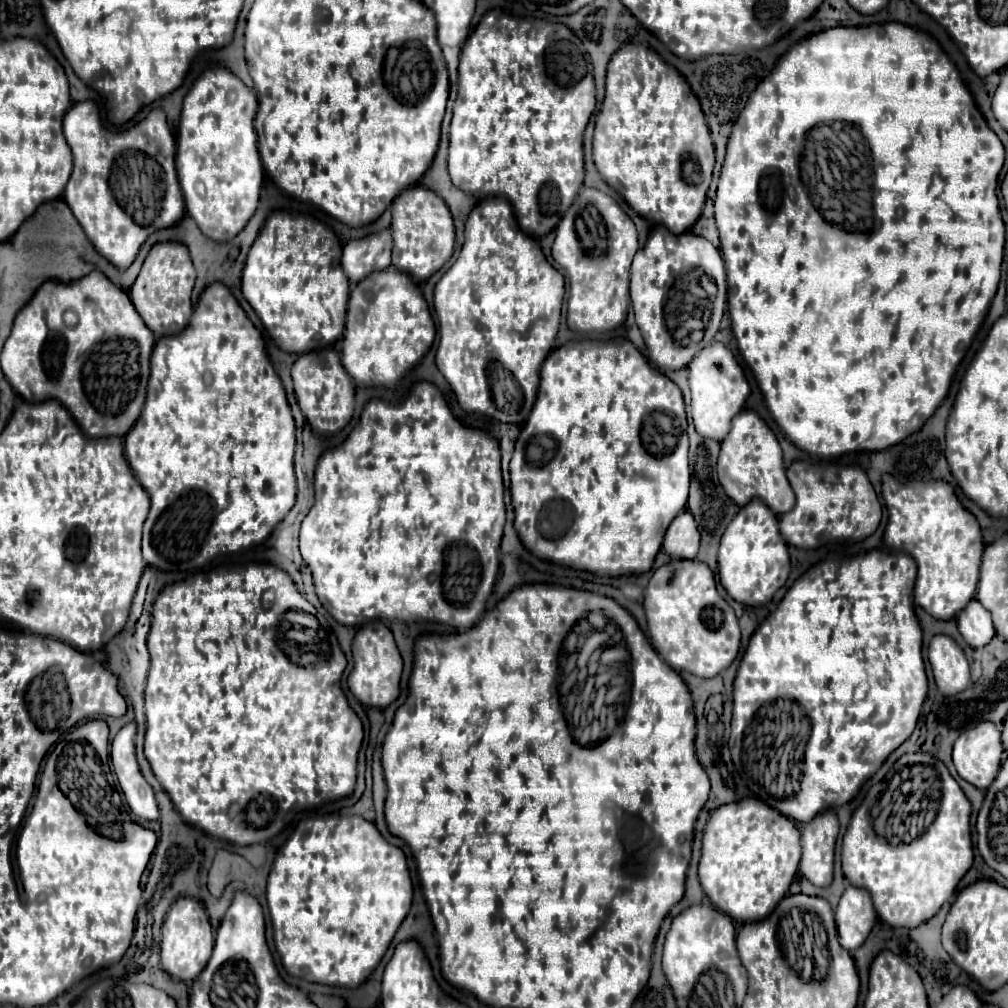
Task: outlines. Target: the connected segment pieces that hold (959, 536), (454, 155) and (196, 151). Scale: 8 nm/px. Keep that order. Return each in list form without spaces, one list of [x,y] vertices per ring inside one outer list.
[[[883,475],[883,487],[881,487],[883,501],[889,511],[889,523],[885,529],[885,545],[909,553],[919,567],[917,583],[915,583],[915,603],[921,605],[927,613],[931,613],[935,619],[953,619],[975,595],[977,581],[979,581],[979,563],[983,555],[983,537],[981,527],[973,513],[969,513],[959,499],[955,497],[953,487],[947,481],[911,481],[911,483],[899,483],[893,475]]]
[[[491,9],[483,15],[475,31],[467,37],[461,57],[459,57],[459,95],[453,105],[453,119],[451,119],[449,136],[449,154],[447,159],[448,173],[455,187],[469,193],[479,195],[495,195],[501,193],[509,199],[513,205],[515,217],[519,221],[519,227],[531,237],[543,237],[545,233],[553,231],[567,211],[571,207],[581,183],[583,183],[583,131],[587,127],[589,115],[595,109],[595,83],[593,83],[593,67],[589,61],[589,55],[581,43],[581,39],[563,23],[545,23],[545,21],[515,21],[501,9]]]
[[[223,65],[205,69],[183,99],[177,135],[177,175],[185,209],[203,235],[231,241],[255,213],[263,183],[263,163],[257,151],[253,119],[257,95]]]

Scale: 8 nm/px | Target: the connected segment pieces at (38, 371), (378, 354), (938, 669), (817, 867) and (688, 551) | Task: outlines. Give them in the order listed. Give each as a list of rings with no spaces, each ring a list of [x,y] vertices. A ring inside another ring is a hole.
[[[91,271],[73,285],[43,283],[33,299],[17,313],[13,331],[1,351],[1,367],[13,389],[29,403],[41,403],[45,399],[59,399],[81,431],[89,437],[127,435],[137,421],[145,403],[149,381],[149,357],[155,345],[151,329],[139,319],[127,291],[113,285],[101,271]],[[65,311],[75,311],[79,321],[75,327],[63,323]]]
[[[395,267],[375,271],[359,281],[349,297],[341,363],[355,383],[377,387],[395,385],[405,371],[419,363],[435,339],[435,325],[421,289]]]
[[[935,635],[929,643],[929,663],[933,677],[943,695],[963,691],[971,681],[969,661],[963,649],[949,635]]]
[[[833,809],[819,813],[803,827],[803,855],[799,873],[817,887],[827,887],[833,879],[833,851],[839,835],[839,821]]]
[[[685,509],[669,525],[663,541],[663,551],[673,559],[695,559],[699,549],[699,531],[693,515]]]

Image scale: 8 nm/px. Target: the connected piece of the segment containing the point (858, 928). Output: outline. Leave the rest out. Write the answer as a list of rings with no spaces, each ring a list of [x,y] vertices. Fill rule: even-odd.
[[[849,885],[835,909],[835,923],[839,931],[839,943],[853,951],[863,945],[869,931],[875,925],[875,909],[871,903],[871,895],[865,889]]]

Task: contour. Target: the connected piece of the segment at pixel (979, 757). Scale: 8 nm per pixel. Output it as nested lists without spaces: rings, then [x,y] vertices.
[[[977,723],[971,731],[959,735],[953,747],[957,773],[977,789],[987,789],[991,785],[999,771],[1001,757],[1001,731],[995,723]]]

